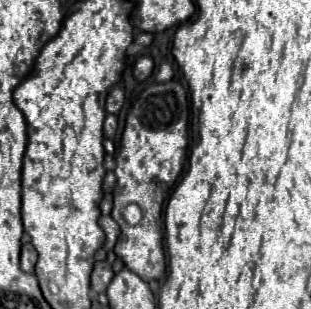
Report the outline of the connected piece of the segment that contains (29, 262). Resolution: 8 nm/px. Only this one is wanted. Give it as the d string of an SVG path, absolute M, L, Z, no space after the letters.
M26 243L26 245L22 247L22 257L20 257L20 261L22 261L22 271L34 273L36 259L38 259L38 253L34 251L34 247L32 247L30 243Z

